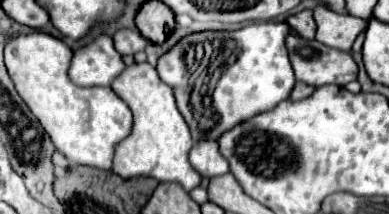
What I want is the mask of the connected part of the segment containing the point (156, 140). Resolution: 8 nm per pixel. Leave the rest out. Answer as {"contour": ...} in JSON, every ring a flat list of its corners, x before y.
{"contour":[[134,63,126,67,116,81,112,81,112,89,124,99,134,115,132,133,116,147,112,171,124,179,146,175,158,181,180,183,186,191,196,189,202,183,202,175,188,161,194,141,184,117,176,107,172,89,158,77,158,71,148,63]]}

